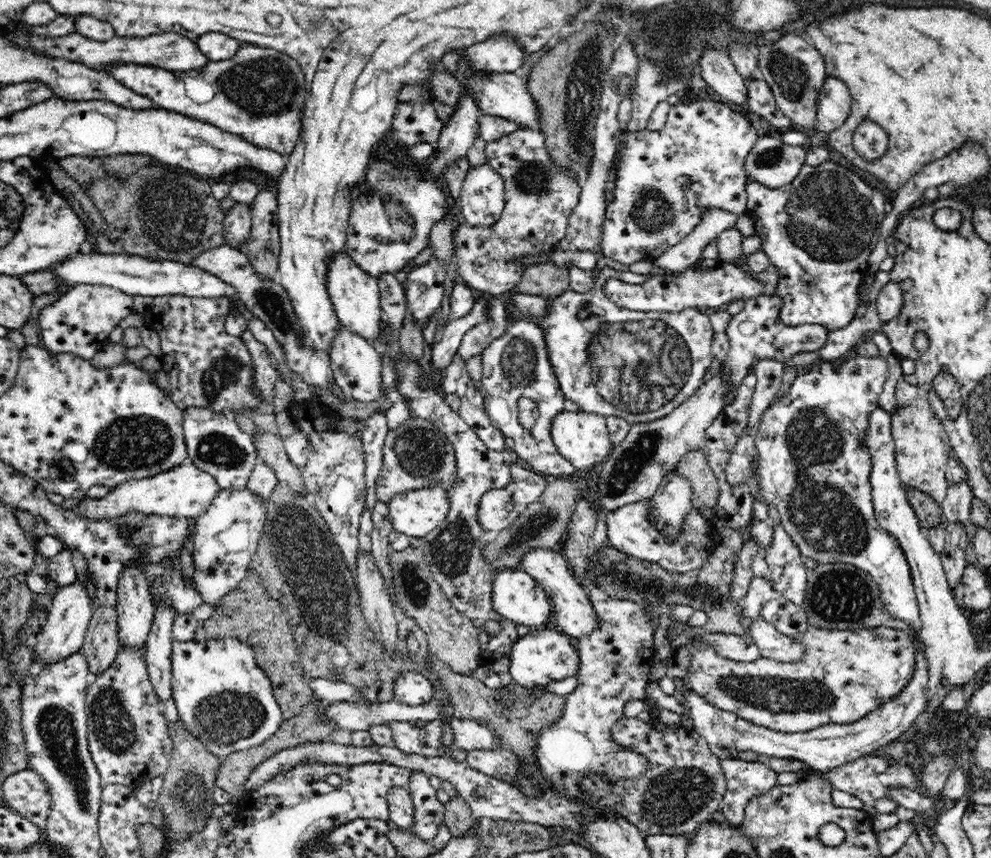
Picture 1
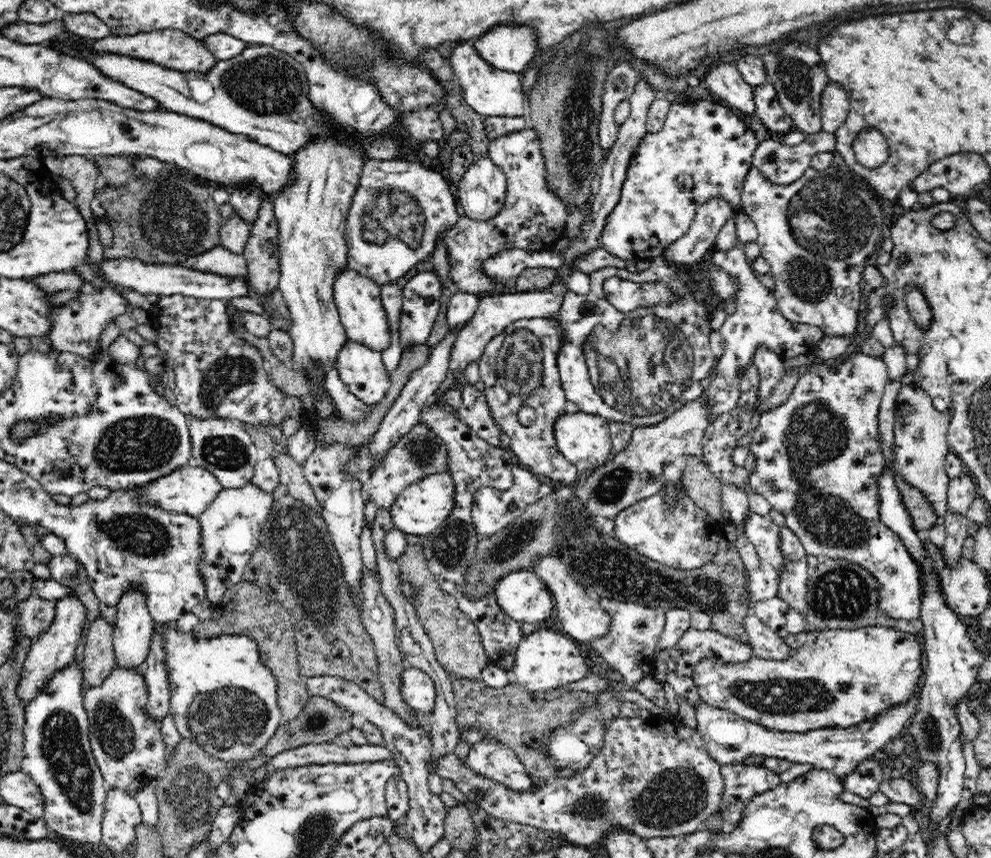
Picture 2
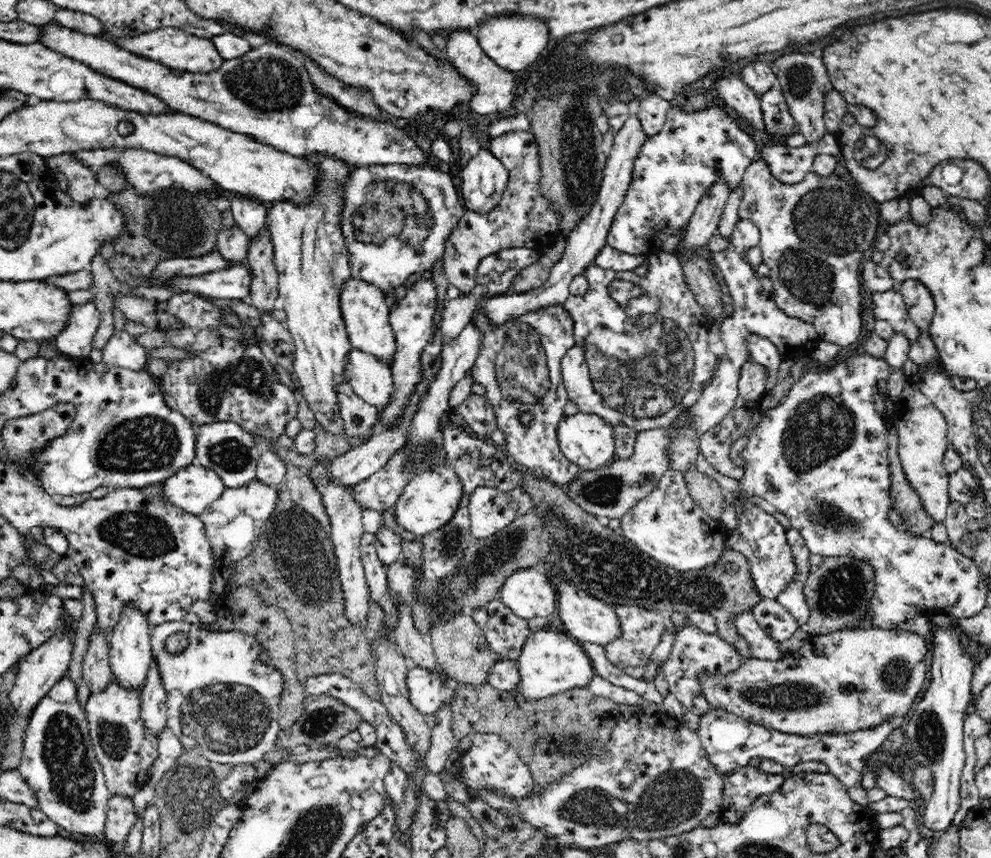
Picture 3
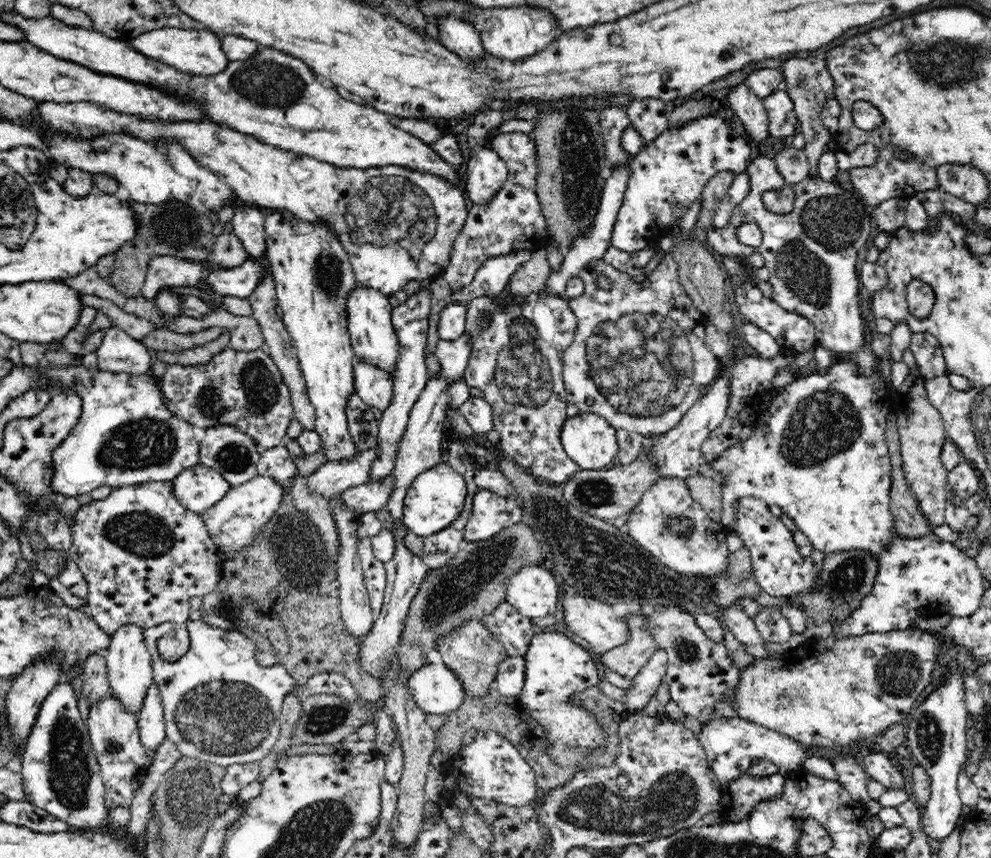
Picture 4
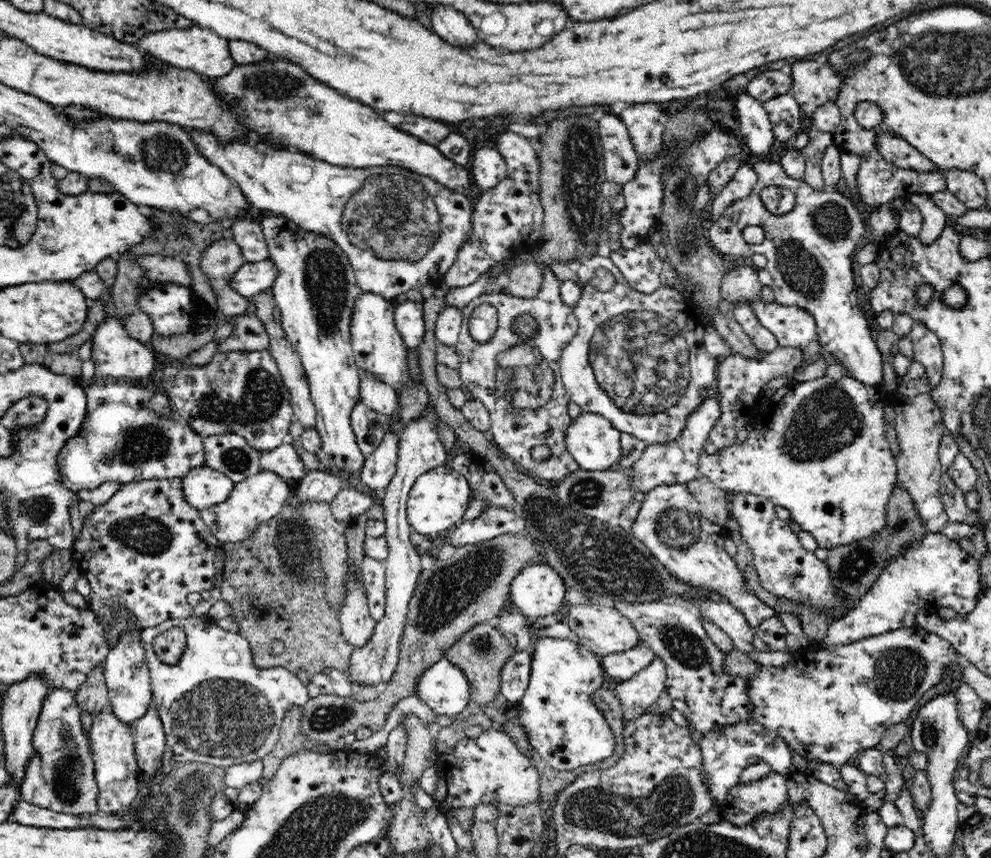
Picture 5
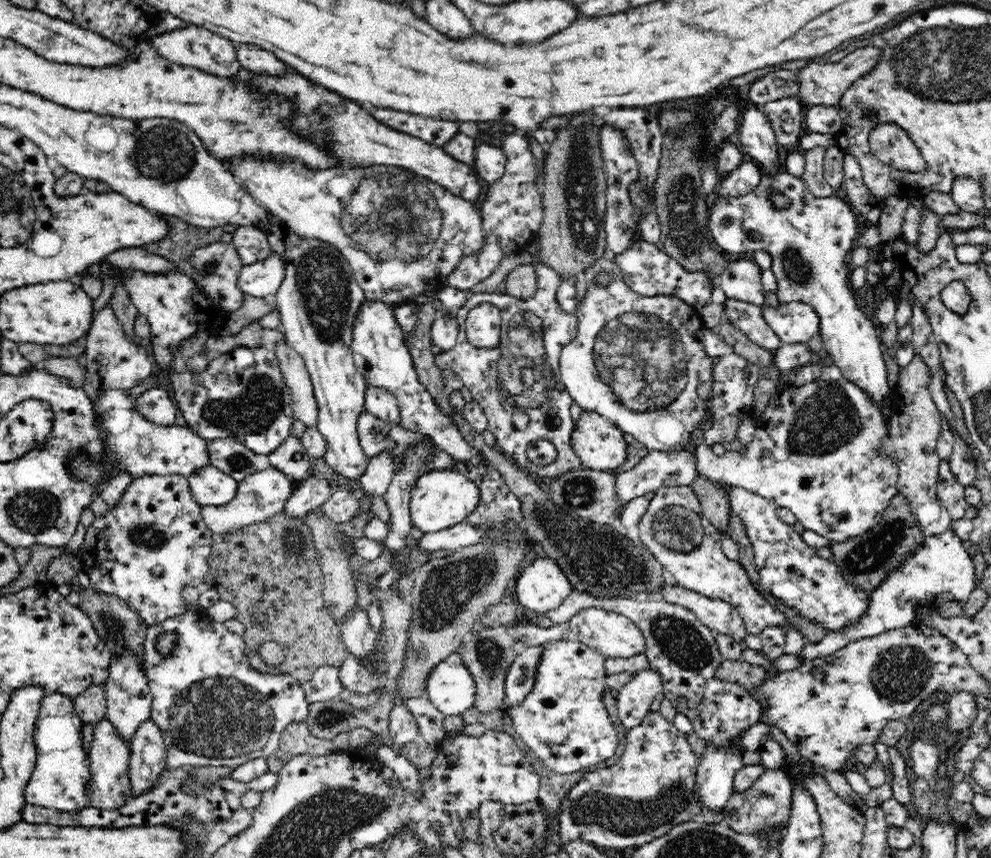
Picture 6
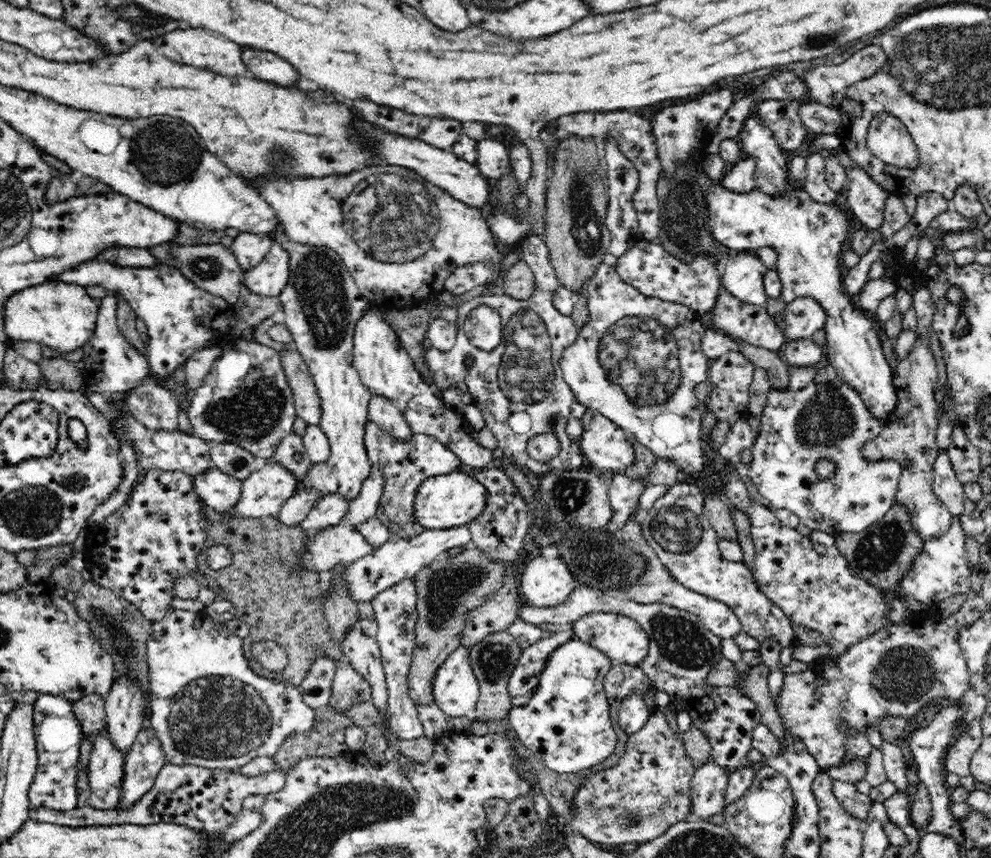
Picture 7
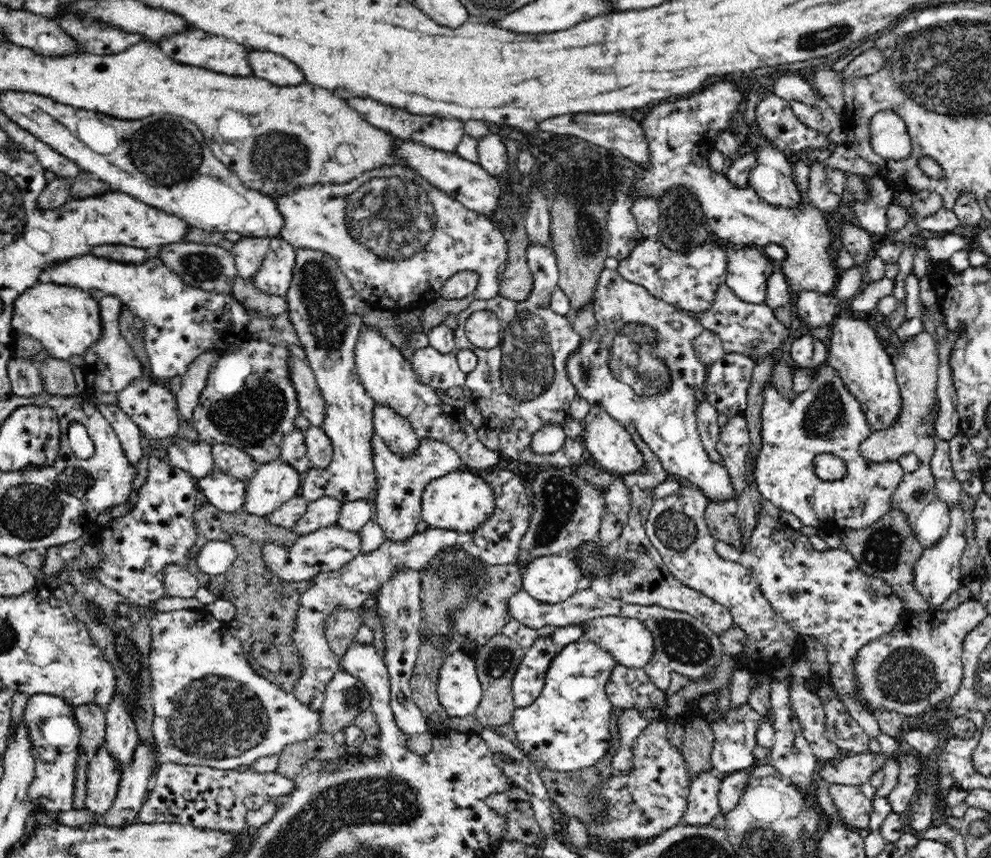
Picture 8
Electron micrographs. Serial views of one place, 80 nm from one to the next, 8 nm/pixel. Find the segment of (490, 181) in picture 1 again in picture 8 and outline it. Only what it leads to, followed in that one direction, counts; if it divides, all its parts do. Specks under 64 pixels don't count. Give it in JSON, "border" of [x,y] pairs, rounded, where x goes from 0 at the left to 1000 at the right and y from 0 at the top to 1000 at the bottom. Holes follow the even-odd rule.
{"border":[[[494,155],[483,160],[481,168],[481,190],[492,199],[492,203],[508,203],[513,196],[513,177],[507,161],[502,156]]]}

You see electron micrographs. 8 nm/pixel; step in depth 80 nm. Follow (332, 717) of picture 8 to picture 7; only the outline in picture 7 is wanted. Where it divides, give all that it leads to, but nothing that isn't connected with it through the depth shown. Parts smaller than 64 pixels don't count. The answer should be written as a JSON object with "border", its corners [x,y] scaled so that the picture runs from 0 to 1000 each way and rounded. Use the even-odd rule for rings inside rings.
{"border":[[[349,770],[342,773],[335,793],[335,804],[332,805],[330,825],[335,825],[336,830],[351,832],[354,821],[373,815],[374,803],[371,794],[367,793],[363,784],[359,784]]]}

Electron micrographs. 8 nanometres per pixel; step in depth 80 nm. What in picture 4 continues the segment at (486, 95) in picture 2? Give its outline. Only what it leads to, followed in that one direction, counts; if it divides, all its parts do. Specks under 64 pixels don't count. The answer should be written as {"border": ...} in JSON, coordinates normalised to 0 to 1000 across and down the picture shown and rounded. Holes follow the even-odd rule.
{"border":[[[452,16],[454,21],[444,23],[444,44],[446,51],[452,54],[452,58],[460,58],[460,63],[464,63],[464,68],[472,68],[478,70],[484,68],[486,63],[490,63],[486,54],[485,44],[480,31],[472,23],[456,21],[458,16]]]}

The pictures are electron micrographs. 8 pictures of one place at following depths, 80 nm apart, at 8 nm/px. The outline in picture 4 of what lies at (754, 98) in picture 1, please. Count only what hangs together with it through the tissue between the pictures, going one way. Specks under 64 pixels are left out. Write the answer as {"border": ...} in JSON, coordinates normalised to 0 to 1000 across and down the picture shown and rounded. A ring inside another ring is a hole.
{"border":[[[785,104],[773,114],[770,120],[774,131],[776,153],[783,161],[803,157],[805,139],[800,127],[799,115],[790,104]]]}

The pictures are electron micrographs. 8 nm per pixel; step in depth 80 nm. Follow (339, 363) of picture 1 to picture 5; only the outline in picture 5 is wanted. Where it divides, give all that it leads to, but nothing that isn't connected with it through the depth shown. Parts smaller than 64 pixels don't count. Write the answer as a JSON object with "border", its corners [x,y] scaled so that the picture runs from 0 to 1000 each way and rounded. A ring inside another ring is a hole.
{"border":[[[362,430],[364,439],[364,449],[362,452],[362,463],[368,473],[382,483],[398,486],[403,478],[403,466],[400,459],[400,453],[394,449],[384,448],[378,443],[375,436],[365,434]]]}

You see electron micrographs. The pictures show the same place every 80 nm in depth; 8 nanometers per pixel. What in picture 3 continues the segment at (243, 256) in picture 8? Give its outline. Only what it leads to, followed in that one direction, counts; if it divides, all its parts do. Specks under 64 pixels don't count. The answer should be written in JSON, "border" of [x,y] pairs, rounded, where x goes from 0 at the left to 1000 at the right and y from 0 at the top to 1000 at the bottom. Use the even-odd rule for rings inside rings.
{"border":[[[232,228],[232,234],[237,261],[244,267],[246,274],[250,274],[250,279],[253,282],[267,265],[269,254],[268,240],[264,240],[262,234],[251,233],[251,231],[246,230]]]}

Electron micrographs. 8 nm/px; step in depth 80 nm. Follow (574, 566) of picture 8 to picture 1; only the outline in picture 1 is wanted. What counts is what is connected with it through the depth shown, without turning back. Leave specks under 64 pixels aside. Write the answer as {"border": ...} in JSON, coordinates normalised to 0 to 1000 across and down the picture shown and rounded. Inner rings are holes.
{"border":[[[527,662],[509,663],[507,667],[501,667],[495,691],[495,703],[499,707],[499,712],[519,727],[529,727],[529,730],[544,733],[551,728],[555,714],[558,713],[556,697],[552,689]]]}

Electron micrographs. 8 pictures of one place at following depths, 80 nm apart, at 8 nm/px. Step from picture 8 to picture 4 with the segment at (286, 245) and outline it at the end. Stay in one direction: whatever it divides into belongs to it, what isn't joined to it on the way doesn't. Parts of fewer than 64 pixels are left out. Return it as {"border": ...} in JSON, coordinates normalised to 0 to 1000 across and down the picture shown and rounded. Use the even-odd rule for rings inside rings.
{"border":[[[250,301],[243,310],[234,315],[211,315],[208,332],[222,346],[250,348],[256,341],[256,337],[262,333],[262,326],[268,319],[266,312],[268,311],[260,309],[258,303]]]}

